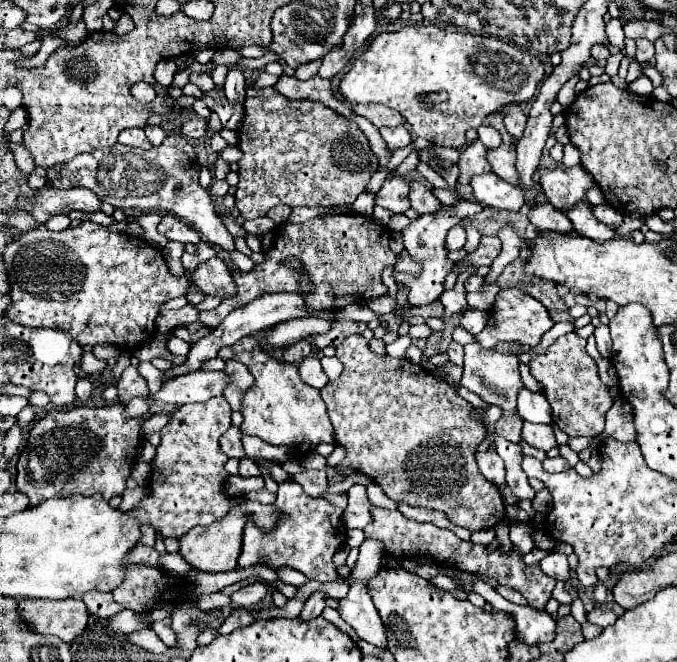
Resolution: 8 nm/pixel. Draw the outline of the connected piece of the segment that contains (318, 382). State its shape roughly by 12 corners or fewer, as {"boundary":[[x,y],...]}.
{"boundary":[[313,356],[299,364],[303,382],[323,388],[329,382],[319,360]]}

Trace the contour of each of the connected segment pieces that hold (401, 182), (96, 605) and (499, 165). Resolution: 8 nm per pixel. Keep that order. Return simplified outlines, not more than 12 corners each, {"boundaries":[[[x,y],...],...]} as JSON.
{"boundaries":[[[389,176],[375,204],[391,212],[409,208],[409,186],[403,176]],[[85,592],[87,610],[99,618],[111,618],[123,608],[111,592]],[[501,144],[487,150],[491,170],[519,186],[515,148]]]}

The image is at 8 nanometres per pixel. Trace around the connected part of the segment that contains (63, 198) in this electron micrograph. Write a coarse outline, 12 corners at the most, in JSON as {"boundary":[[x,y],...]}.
{"boundary":[[43,186],[35,202],[21,204],[45,224],[71,210],[101,212],[93,190]]}

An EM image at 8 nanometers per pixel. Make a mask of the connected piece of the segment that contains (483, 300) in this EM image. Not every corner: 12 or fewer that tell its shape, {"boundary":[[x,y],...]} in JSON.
{"boundary":[[499,286],[467,294],[469,306],[491,310]]}

